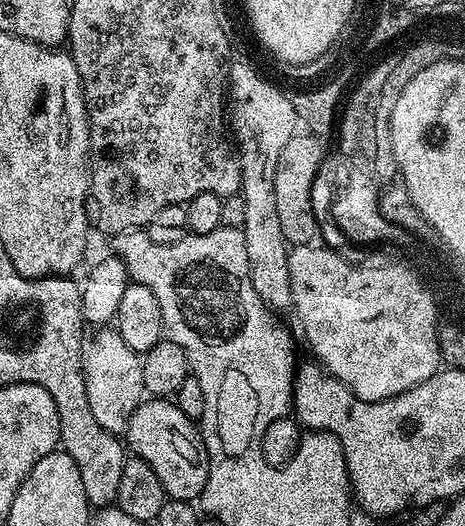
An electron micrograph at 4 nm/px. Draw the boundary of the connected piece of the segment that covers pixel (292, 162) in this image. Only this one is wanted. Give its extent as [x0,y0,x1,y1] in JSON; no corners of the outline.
[275,133,325,245]

